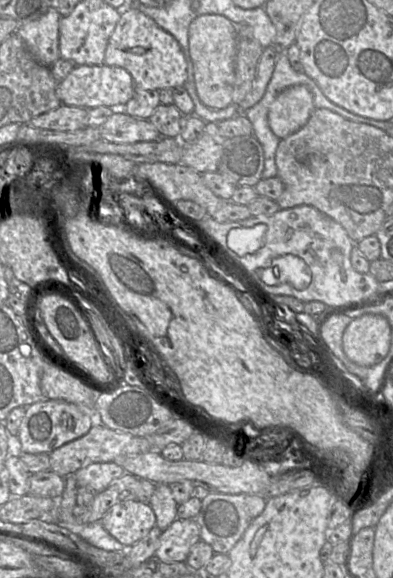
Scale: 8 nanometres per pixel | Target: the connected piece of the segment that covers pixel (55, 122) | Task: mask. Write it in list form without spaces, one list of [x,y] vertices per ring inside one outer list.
[[[62,104],[29,121],[33,127],[55,131],[75,131],[88,126],[88,109]]]

